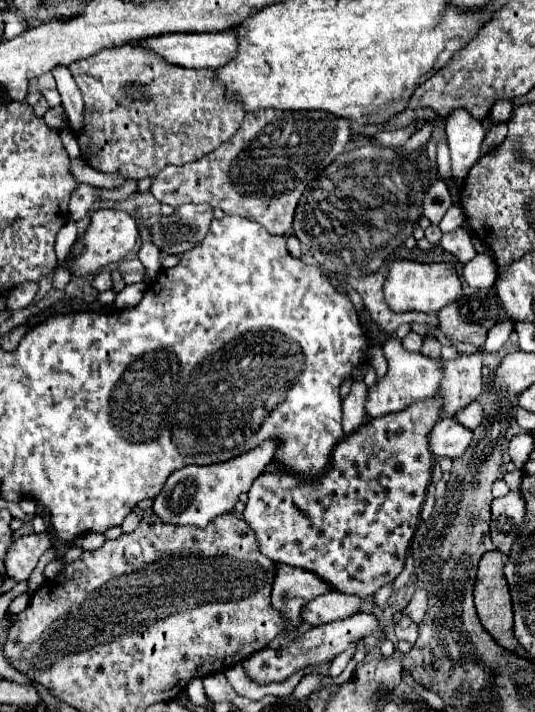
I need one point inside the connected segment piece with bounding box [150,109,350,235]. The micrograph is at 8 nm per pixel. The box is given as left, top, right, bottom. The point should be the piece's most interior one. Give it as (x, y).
(261, 173)

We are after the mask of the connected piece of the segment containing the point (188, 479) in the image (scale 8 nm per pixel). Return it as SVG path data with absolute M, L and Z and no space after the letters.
M266 441L266 445L252 449L252 453L246 453L244 457L234 457L232 461L204 465L204 467L188 465L174 471L168 477L160 495L154 499L152 511L156 513L156 517L160 517L162 523L206 527L216 517L234 511L234 505L238 503L238 495L246 493L254 483L254 479L268 467L274 449L276 449L276 441Z

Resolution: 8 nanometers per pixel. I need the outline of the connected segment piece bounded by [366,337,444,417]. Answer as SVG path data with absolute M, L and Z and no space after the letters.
M390 337L382 345L382 350L388 362L386 377L368 389L368 401L366 401L366 413L370 417L380 417L386 413L396 413L406 409L408 405L416 401L424 401L436 395L436 389L440 389L444 379L444 359L442 357L428 357L424 353L408 353L400 339Z

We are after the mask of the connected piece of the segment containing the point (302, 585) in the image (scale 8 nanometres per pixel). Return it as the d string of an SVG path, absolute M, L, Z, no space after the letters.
M276 565L278 575L272 585L272 607L280 611L286 621L284 633L290 639L300 635L302 625L302 609L318 595L330 593L334 587L320 579L316 573L292 565Z

